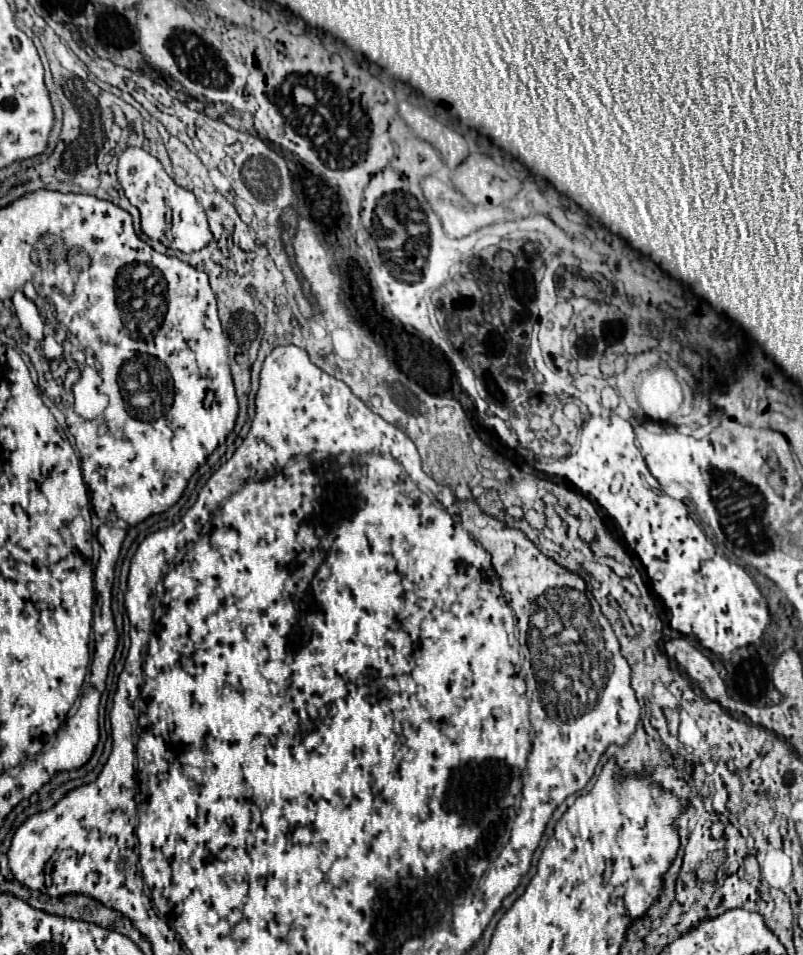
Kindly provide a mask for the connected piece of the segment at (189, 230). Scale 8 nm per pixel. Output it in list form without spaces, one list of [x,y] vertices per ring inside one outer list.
[[[126,148],[118,158],[118,182],[130,200],[138,208],[142,218],[142,232],[160,240],[166,248],[180,252],[198,252],[212,242],[212,232],[208,228],[206,214],[196,202],[194,194],[176,186],[174,180],[164,172],[162,164],[142,148]]]

